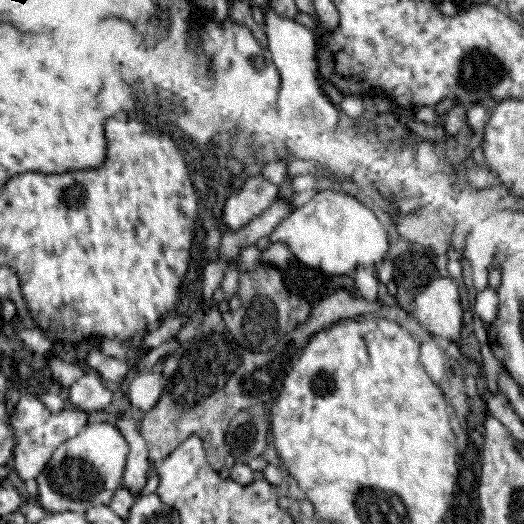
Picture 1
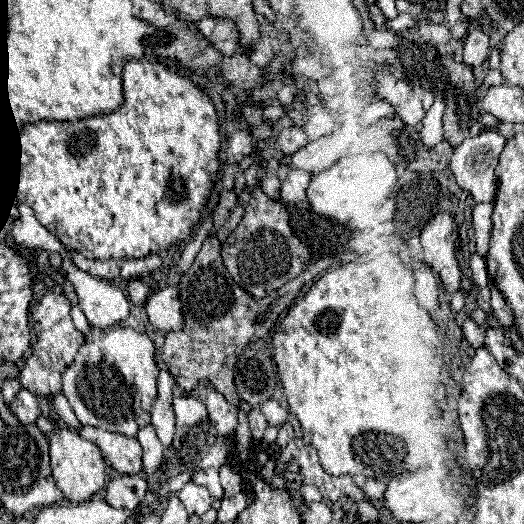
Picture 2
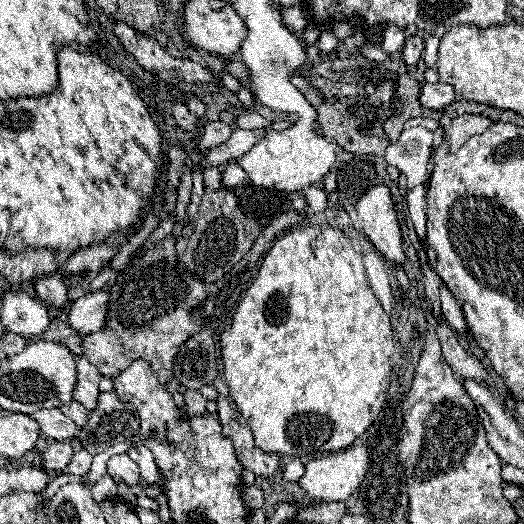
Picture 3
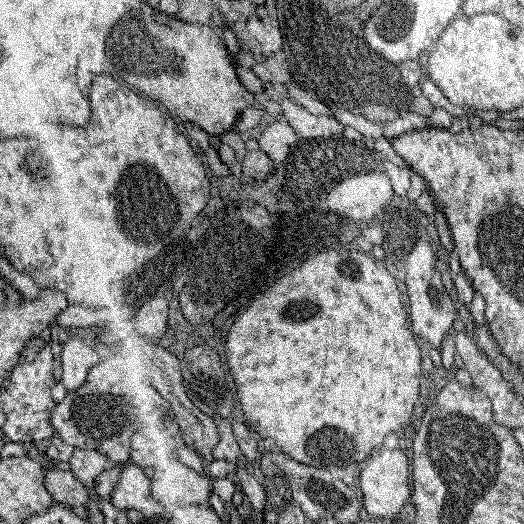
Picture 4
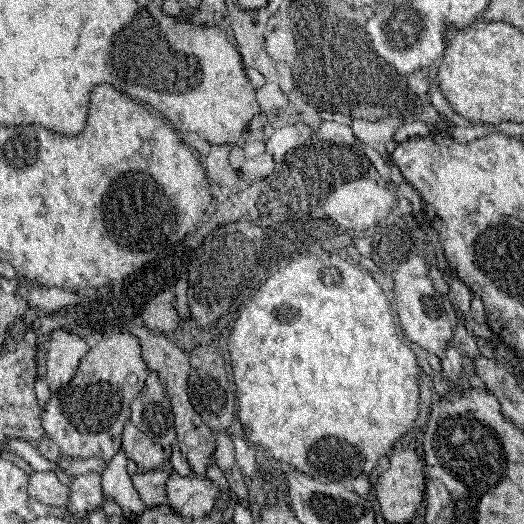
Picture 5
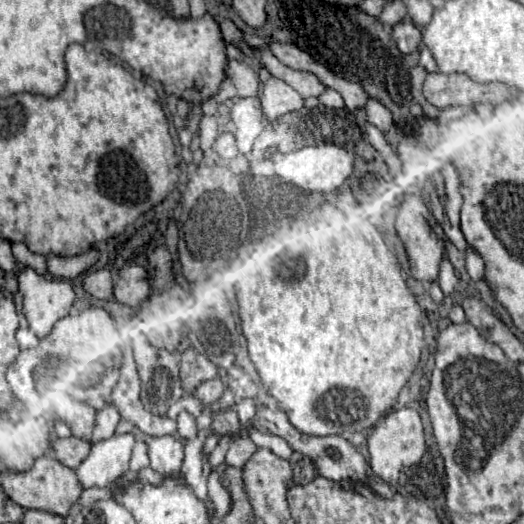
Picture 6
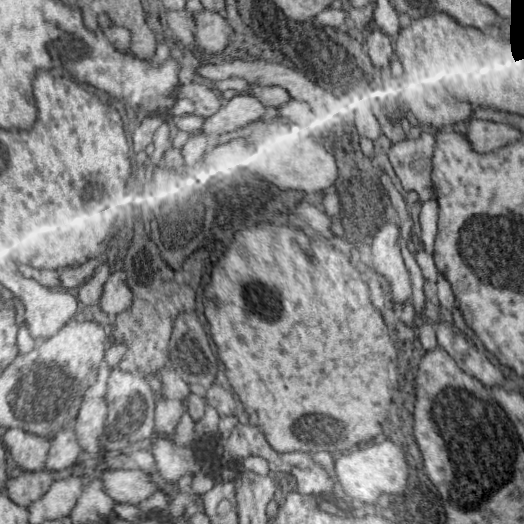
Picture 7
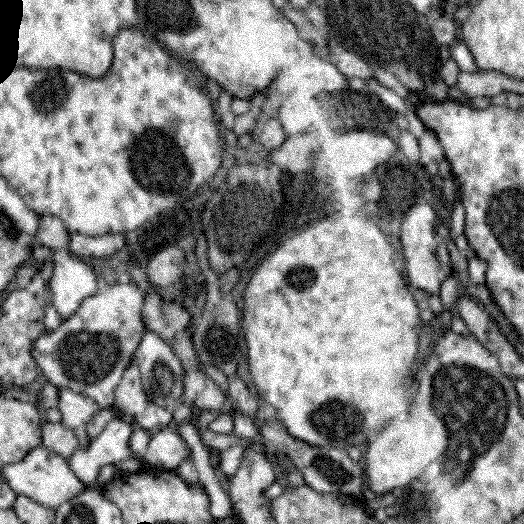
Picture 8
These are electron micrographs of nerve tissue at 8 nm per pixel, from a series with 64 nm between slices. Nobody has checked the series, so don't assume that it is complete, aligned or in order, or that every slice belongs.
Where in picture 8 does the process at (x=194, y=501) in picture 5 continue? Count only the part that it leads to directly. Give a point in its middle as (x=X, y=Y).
(x=167, y=449)

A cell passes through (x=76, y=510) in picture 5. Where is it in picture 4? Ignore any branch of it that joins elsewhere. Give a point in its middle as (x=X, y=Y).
(x=105, y=483)

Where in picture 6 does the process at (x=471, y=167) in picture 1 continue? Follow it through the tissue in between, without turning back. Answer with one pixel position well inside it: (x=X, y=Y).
(x=442, y=89)

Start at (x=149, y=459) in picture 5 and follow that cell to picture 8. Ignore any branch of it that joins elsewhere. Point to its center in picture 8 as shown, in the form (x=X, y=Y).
(x=130, y=400)

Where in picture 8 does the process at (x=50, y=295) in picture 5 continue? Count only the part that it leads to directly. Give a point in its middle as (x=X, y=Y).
(x=87, y=247)

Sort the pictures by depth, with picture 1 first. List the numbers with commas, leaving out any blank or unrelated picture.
1, 3, 2, 7, 6, 8, 4, 5

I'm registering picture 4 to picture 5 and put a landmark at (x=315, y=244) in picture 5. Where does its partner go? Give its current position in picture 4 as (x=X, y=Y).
(x=331, y=237)

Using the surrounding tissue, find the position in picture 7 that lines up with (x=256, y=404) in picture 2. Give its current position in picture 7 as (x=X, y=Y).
(x=197, y=383)

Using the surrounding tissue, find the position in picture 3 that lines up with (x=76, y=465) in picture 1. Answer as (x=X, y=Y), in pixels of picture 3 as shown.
(x=20, y=376)

